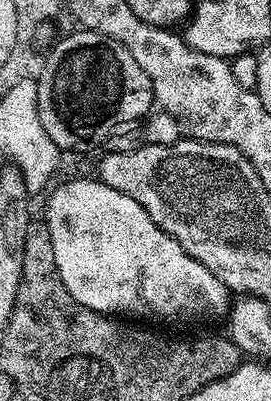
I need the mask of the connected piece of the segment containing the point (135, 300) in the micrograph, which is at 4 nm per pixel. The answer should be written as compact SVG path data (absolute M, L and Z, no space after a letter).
M95 175L61 177L46 186L43 215L47 218L48 230L42 234L49 247L49 259L53 263L57 283L61 283L65 295L98 313L114 315L119 319L136 317L159 329L183 329L186 325L230 326L236 320L241 303L233 295L229 283L191 261L177 243L160 232L130 198Z

